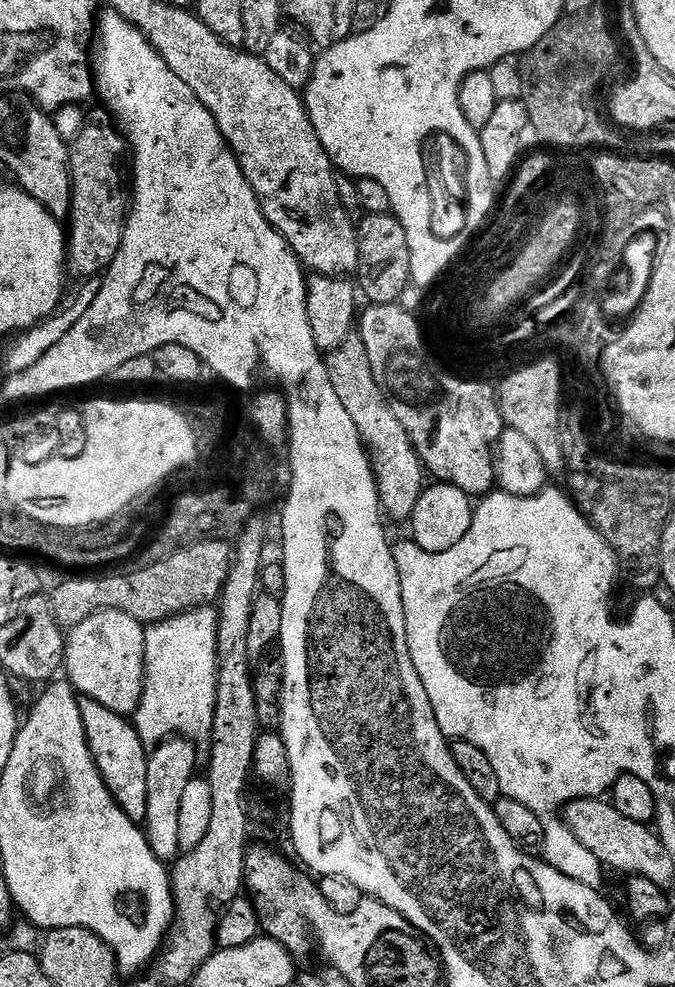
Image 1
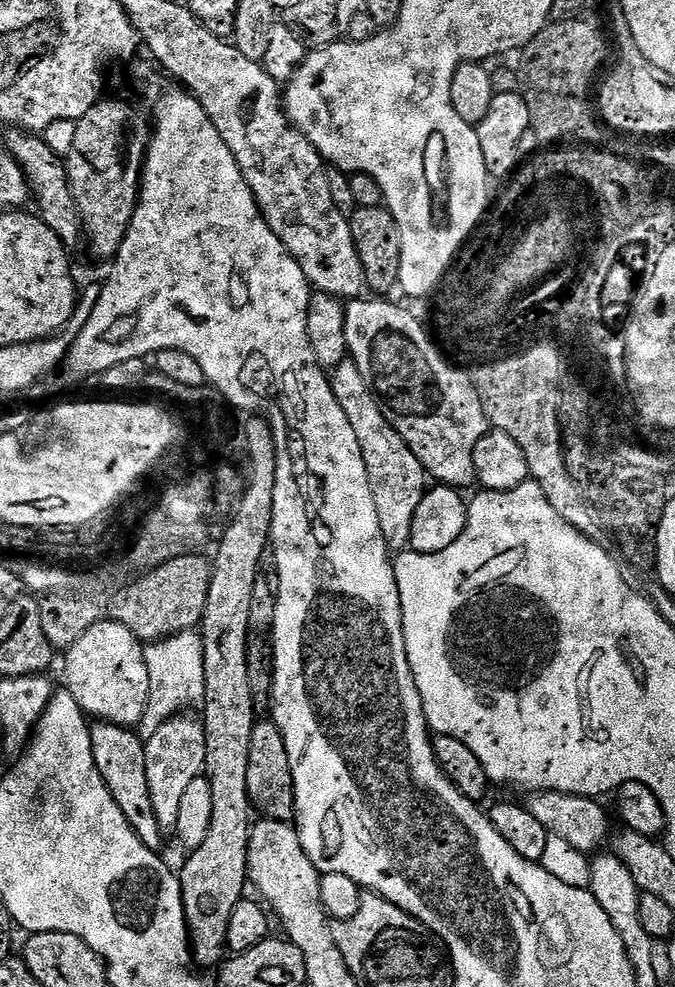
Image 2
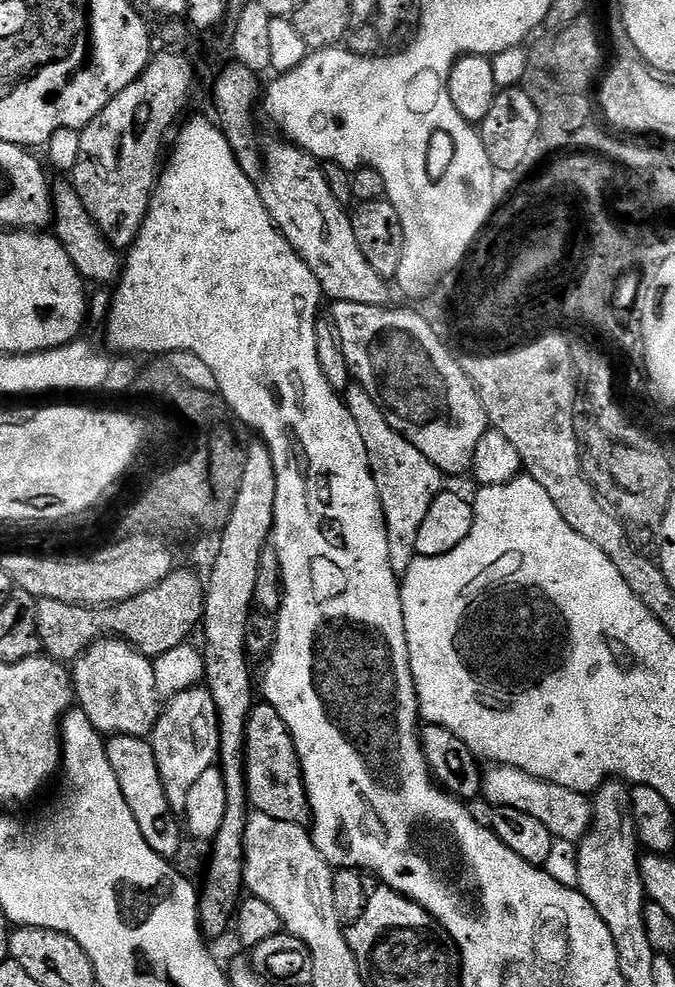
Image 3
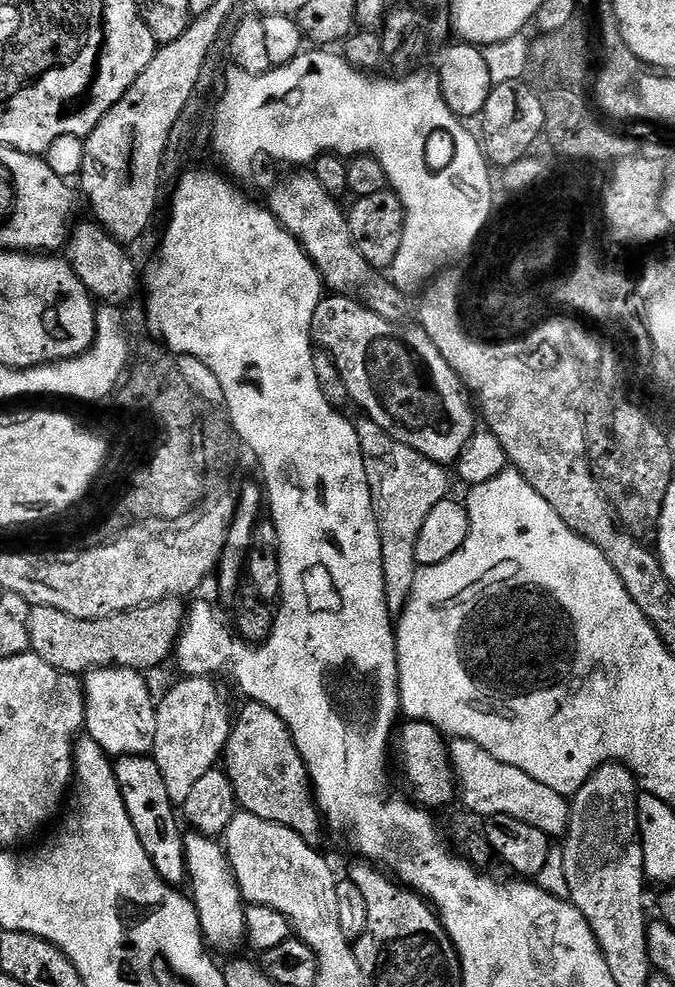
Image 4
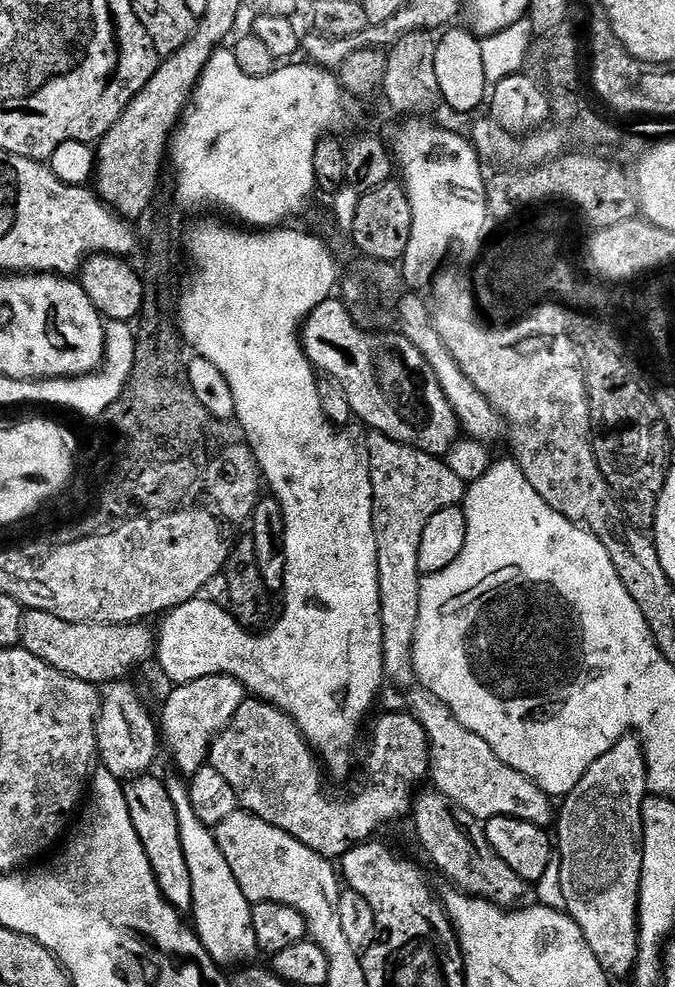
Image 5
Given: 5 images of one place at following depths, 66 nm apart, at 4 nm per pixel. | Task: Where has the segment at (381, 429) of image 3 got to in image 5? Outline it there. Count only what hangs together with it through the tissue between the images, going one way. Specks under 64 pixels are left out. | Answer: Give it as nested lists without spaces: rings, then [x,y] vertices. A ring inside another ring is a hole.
[[[381,432],[367,433],[366,447],[370,462],[372,483],[372,525],[378,542],[378,590],[380,591],[380,613],[382,614],[382,646],[384,647],[384,670],[389,681],[396,684],[413,683],[412,647],[418,622],[418,598],[422,574],[418,570],[418,545],[422,543],[422,530],[426,522],[438,514],[438,510],[457,507],[463,501],[466,481],[458,478],[454,470],[439,456],[431,456],[416,448],[394,442]]]

